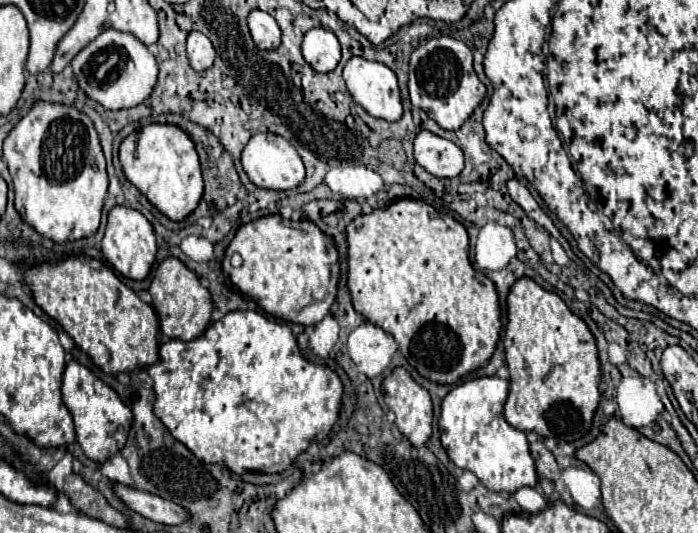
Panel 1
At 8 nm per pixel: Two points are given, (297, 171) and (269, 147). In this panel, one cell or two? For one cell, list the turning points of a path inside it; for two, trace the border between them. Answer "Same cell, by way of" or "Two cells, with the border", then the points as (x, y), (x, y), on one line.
Same cell, by way of (292, 162)

